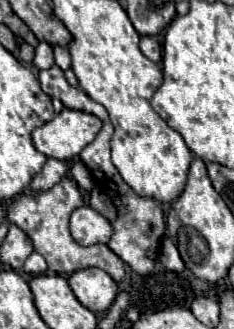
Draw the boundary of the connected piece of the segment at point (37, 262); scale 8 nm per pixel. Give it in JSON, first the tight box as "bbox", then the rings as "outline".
{"bbox":[24,252,48,276],"outline":[[[32,252],[24,264],[24,272],[32,274],[32,276],[38,276],[38,274],[44,274],[48,272],[48,266],[46,266],[46,260],[38,254],[38,252]]]}

